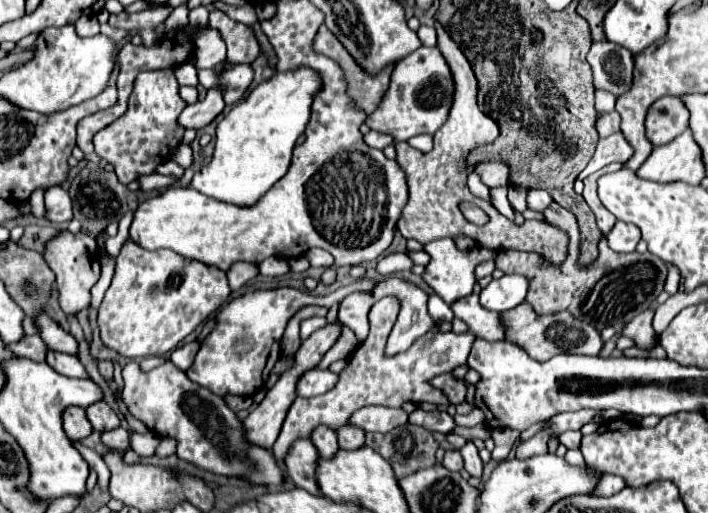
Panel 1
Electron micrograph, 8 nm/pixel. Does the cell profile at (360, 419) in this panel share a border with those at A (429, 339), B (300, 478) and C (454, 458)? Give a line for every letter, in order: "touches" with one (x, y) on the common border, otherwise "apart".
A: touches (370, 405)
B: apart
C: apart

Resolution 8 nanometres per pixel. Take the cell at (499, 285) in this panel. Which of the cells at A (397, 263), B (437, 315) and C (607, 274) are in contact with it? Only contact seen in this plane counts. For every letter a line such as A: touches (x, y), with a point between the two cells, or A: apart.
A: apart
B: apart
C: touches (523, 277)

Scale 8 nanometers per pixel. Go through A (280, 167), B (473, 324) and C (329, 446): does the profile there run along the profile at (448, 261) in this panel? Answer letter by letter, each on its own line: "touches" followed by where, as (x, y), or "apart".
A: apart
B: touches (460, 297)
C: apart

